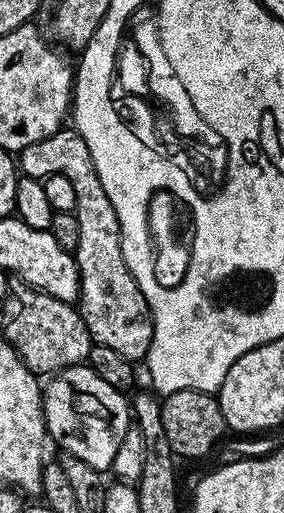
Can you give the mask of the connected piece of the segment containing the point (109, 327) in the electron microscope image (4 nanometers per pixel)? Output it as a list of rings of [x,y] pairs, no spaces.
[[[61,127],[54,135],[38,139],[38,143],[30,143],[30,147],[23,149],[18,154],[18,169],[25,177],[43,179],[50,175],[66,175],[66,179],[74,183],[74,212],[80,228],[74,254],[80,272],[80,315],[95,344],[110,347],[118,351],[118,355],[126,355],[130,362],[143,362],[154,335],[152,312],[134,275],[130,275],[130,267],[126,267],[126,259],[122,259],[118,215],[114,211],[114,203],[110,203],[110,195],[106,195],[106,187],[102,187],[102,179],[98,179],[86,139],[82,139],[75,128]]]

